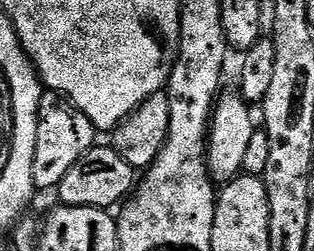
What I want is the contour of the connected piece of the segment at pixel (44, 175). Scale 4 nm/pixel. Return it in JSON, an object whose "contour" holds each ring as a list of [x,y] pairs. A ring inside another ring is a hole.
{"contour":[[[44,93],[37,120],[37,153],[33,155],[33,184],[36,191],[54,191],[65,180],[73,164],[97,144],[95,126],[71,102],[58,94]]]}

